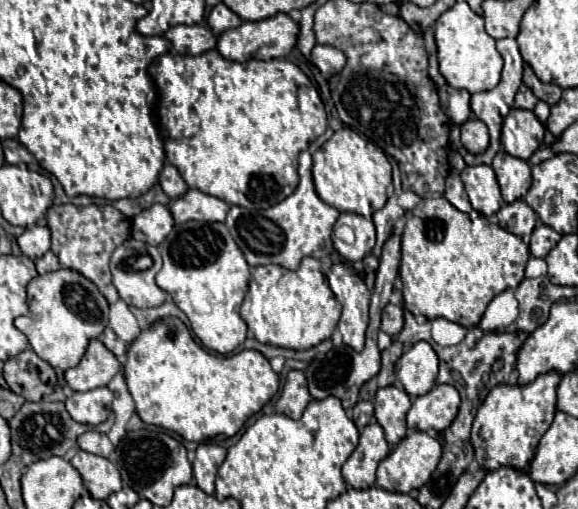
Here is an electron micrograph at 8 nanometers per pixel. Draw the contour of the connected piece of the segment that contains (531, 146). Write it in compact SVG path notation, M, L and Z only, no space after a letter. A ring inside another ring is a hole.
M512 109L502 125L500 143L512 157L530 159L544 139L544 125L532 111Z

